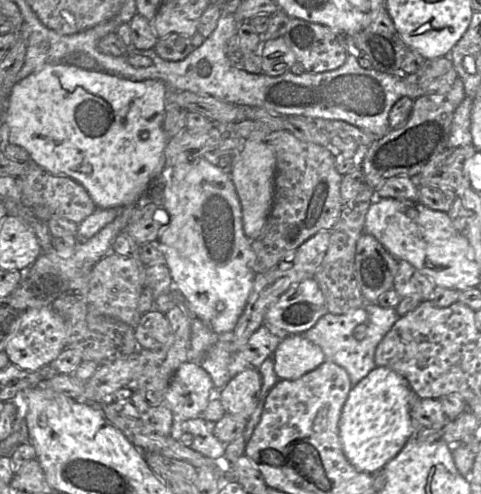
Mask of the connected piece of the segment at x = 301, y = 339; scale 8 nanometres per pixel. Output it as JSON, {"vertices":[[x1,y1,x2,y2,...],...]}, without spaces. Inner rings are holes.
{"vertices":[[301,334,287,335,273,353,279,379,295,380,326,361,321,348]]}

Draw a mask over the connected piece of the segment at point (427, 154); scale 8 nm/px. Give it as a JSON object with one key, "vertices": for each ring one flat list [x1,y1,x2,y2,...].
{"vertices":[[458,77,447,92,427,94,415,99,403,126,390,129,359,154,359,167,365,183,377,191,391,177,416,178,430,161,447,148,453,114,465,96,464,84]]}

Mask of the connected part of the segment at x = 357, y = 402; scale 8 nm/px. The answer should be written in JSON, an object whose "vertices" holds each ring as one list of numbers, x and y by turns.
{"vertices":[[376,367,352,386,343,405,339,434,348,461,359,471,374,473,404,447,413,436,407,380,387,367]]}

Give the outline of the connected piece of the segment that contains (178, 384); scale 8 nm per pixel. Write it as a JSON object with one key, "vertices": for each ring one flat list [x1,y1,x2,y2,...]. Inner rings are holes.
{"vertices":[[187,360,175,371,164,399,175,418,193,419,201,416,214,395,210,375,200,363]]}

